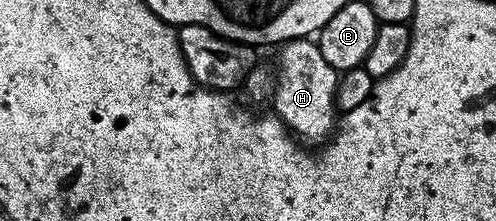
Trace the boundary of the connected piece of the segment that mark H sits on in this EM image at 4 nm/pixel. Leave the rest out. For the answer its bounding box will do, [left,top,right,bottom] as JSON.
[272,37,339,142]

